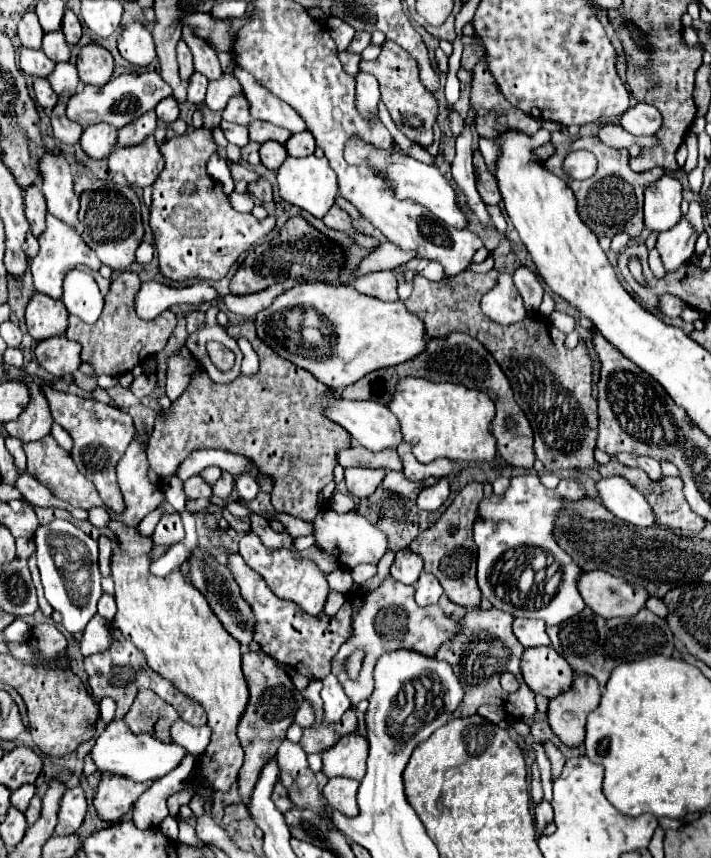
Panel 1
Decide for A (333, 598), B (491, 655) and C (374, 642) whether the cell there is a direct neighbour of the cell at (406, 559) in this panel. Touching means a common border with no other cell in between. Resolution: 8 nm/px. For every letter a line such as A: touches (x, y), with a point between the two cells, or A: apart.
A: apart
B: apart
C: touches (400, 581)

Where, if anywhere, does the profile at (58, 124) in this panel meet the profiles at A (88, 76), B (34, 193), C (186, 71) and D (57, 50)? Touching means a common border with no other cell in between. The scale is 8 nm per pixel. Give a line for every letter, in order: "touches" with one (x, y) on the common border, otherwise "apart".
A: apart
B: apart
C: apart
D: apart

